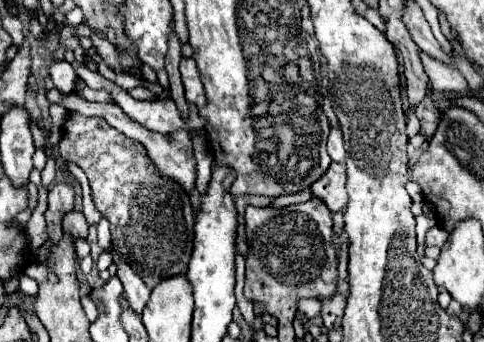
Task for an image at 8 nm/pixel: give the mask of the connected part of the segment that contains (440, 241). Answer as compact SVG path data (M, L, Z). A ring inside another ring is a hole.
M435 226L435 228L431 228L429 232L427 232L427 238L425 238L425 242L427 242L427 246L443 246L445 242L447 242L447 238L449 238L449 234L441 228L441 226Z

